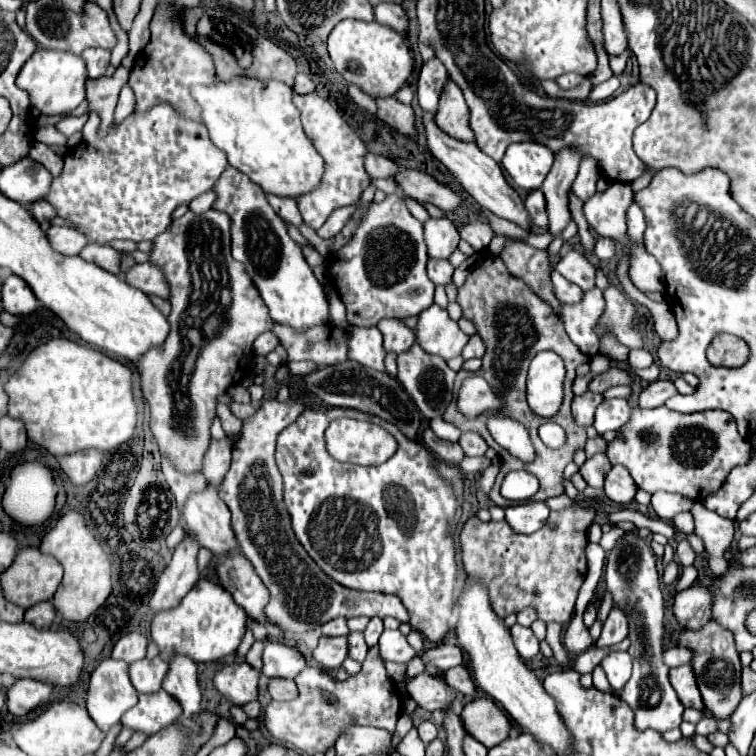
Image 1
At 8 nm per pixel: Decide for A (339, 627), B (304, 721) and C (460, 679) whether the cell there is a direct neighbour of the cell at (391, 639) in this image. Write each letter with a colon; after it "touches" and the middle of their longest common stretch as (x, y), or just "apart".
A: apart
B: touches (379, 653)
C: apart

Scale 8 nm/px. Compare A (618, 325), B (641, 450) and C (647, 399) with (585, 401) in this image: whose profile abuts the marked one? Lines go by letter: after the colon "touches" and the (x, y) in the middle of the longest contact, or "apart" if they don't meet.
A: apart
B: apart
C: apart

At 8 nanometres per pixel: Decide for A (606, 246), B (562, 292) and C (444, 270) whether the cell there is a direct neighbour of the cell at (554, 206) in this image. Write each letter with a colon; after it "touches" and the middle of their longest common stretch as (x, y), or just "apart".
A: apart
B: apart
C: apart

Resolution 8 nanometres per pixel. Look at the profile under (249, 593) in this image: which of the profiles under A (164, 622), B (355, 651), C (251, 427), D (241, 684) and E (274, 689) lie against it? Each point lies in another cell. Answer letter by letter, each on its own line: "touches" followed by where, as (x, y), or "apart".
A: touches (233, 599)
B: apart
C: touches (262, 582)
D: apart
E: apart

